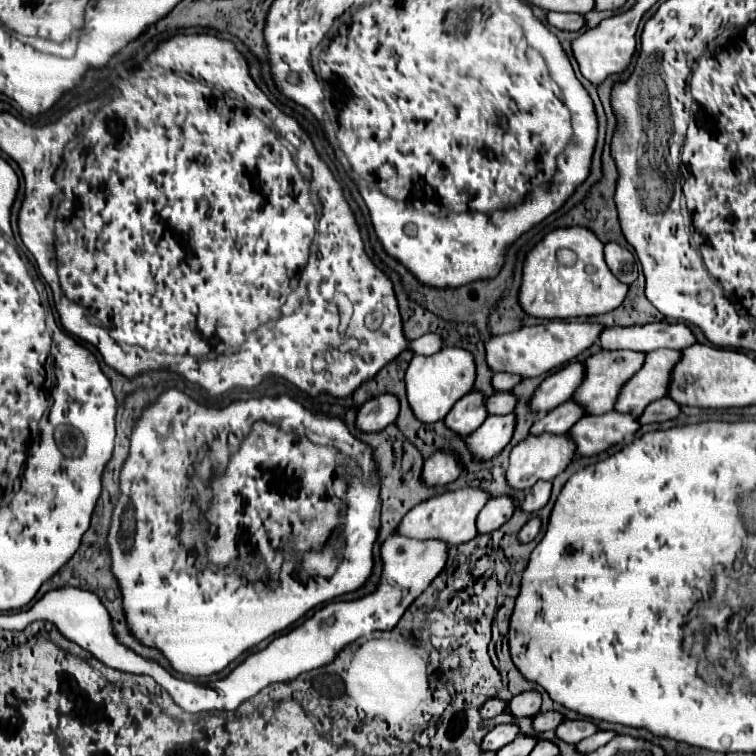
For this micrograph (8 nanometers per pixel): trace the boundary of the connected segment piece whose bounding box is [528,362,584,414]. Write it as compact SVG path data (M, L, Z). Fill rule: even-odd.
M572 362L564 368L560 368L558 372L550 374L532 394L528 408L536 414L544 414L554 410L556 406L564 404L566 400L572 398L574 388L580 384L584 366L582 362Z

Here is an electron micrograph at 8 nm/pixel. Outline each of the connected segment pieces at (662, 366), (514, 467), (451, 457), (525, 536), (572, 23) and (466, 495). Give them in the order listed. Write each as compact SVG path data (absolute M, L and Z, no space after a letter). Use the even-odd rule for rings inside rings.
M654 350L652 354L646 354L642 368L622 386L614 410L638 416L648 402L666 398L664 386L668 384L668 370L672 370L676 358L680 358L678 350Z
M542 434L542 436L528 436L520 444L516 444L510 452L510 462L506 468L506 484L514 490L530 490L538 480L554 480L574 458L574 442L566 436Z
M432 454L428 460L424 460L424 470L422 470L422 482L426 486L444 486L454 482L460 476L462 468L458 464L456 454Z
M532 516L532 518L522 526L522 530L518 532L518 540L520 540L520 542L530 542L530 540L536 538L538 532L540 532L540 518Z
M548 12L546 20L550 26L558 30L580 30L584 26L584 16L580 14L560 14L560 12Z
M460 488L454 492L434 496L428 502L422 502L420 506L412 508L400 520L400 524L396 528L396 536L408 536L408 538L416 538L416 540L440 540L448 546L464 544L478 534L476 532L476 514L484 508L486 502L488 502L488 494L484 494L484 490L476 490L476 488Z

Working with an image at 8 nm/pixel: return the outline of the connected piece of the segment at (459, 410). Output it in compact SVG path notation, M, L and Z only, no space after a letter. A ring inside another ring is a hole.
M472 390L454 404L454 408L444 418L444 424L448 430L466 436L474 432L486 420L486 416L488 414L484 410L484 396Z

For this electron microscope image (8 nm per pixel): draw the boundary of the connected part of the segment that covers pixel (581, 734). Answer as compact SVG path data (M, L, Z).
M564 720L556 728L556 738L564 740L566 744L576 744L596 732L596 726L586 720Z

